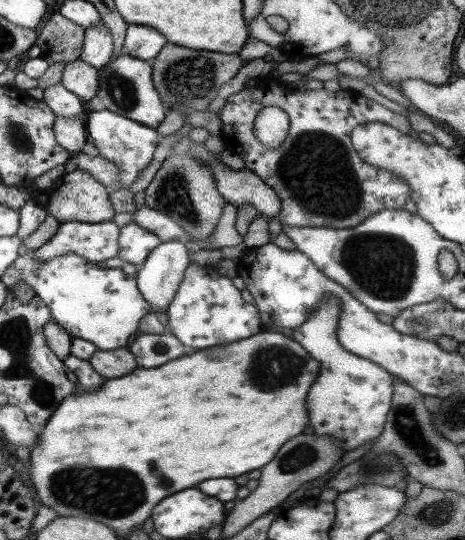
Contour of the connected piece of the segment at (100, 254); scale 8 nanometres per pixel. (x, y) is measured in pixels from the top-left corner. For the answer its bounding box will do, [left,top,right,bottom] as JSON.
[35,220,119,263]

